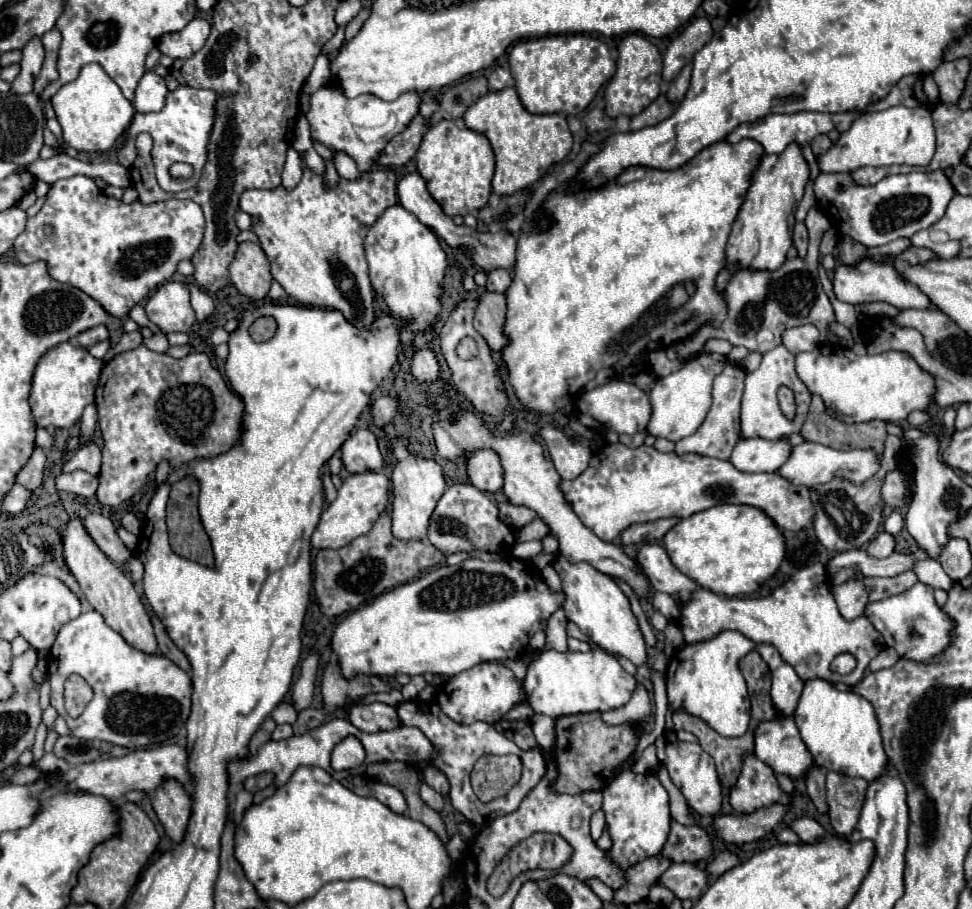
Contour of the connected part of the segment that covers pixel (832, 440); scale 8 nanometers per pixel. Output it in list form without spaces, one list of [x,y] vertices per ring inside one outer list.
[[[812,396],[808,418],[800,430],[802,438],[808,442],[818,442],[836,450],[874,450],[878,456],[884,452],[884,440],[888,436],[886,422],[874,420],[868,424],[846,426],[836,418],[830,418],[824,410],[822,398]]]

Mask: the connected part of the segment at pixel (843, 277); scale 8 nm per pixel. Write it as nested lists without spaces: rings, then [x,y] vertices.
[[[882,256],[876,260],[864,260],[856,266],[838,266],[832,274],[832,286],[838,300],[848,304],[868,304],[868,302],[888,302],[896,308],[930,308],[930,300],[918,292],[912,284],[906,284],[902,276],[892,266],[892,256]]]

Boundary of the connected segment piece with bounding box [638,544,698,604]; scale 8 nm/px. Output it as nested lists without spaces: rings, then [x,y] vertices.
[[[644,544],[638,550],[638,564],[648,576],[650,584],[658,592],[666,592],[686,604],[692,594],[698,590],[698,584],[682,574],[668,558],[666,550],[660,544]]]

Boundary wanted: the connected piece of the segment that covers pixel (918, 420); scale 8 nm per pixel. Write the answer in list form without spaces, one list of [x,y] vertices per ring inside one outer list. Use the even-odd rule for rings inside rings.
[[[914,410],[908,418],[906,418],[906,422],[912,426],[912,428],[920,428],[920,426],[924,426],[924,424],[928,424],[932,418],[928,416],[928,414],[924,414],[924,412],[920,412],[920,410]]]

